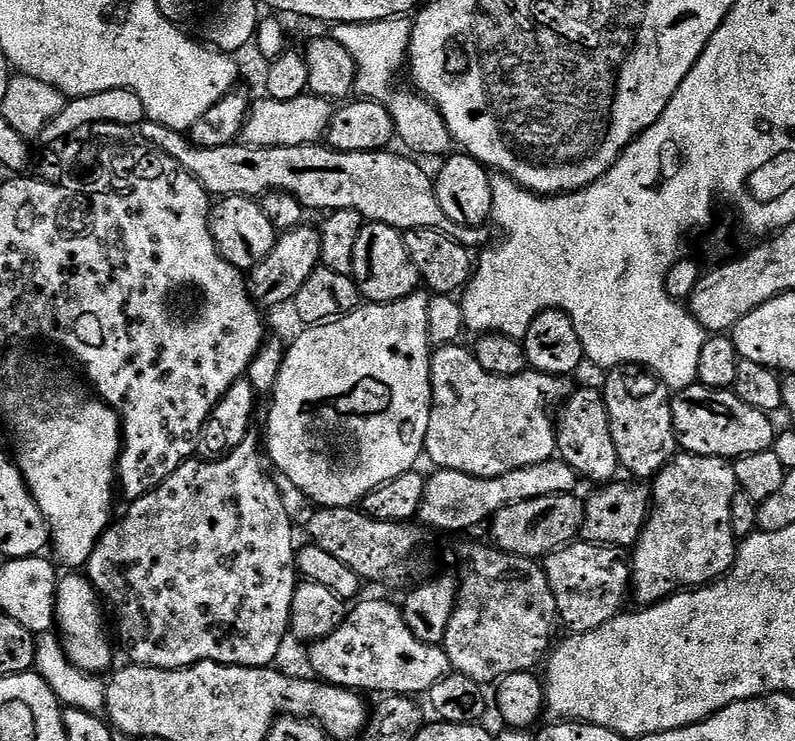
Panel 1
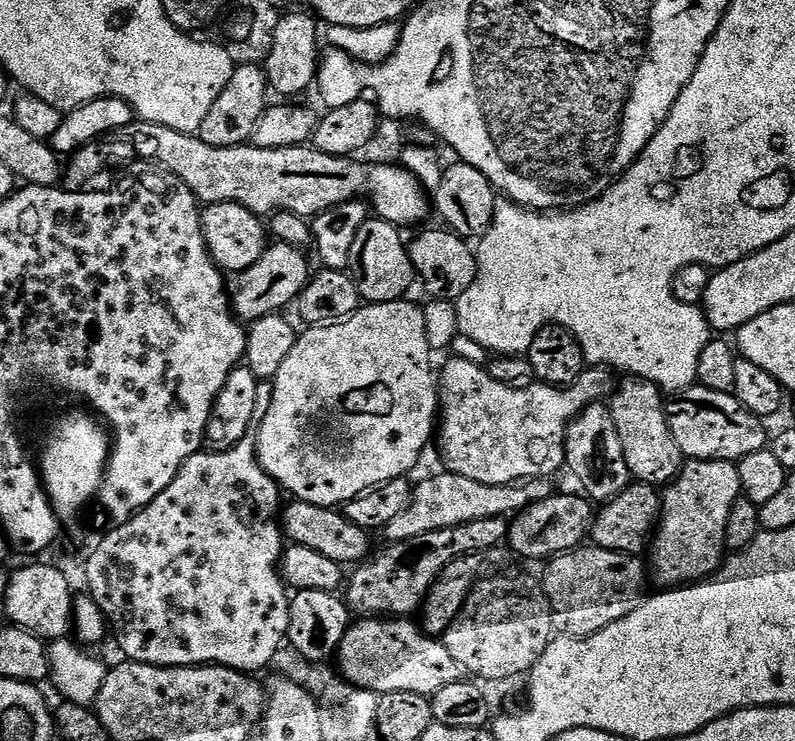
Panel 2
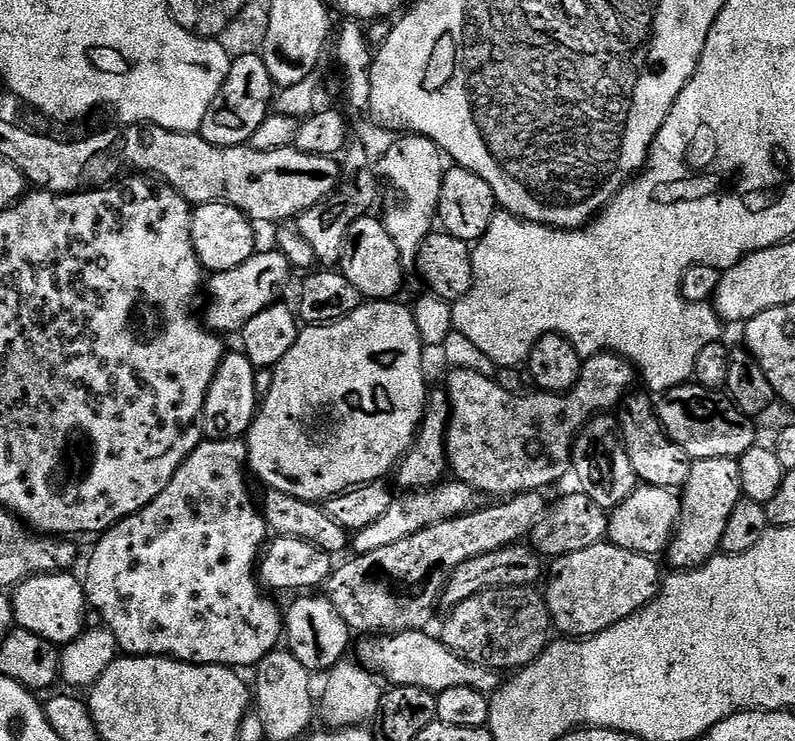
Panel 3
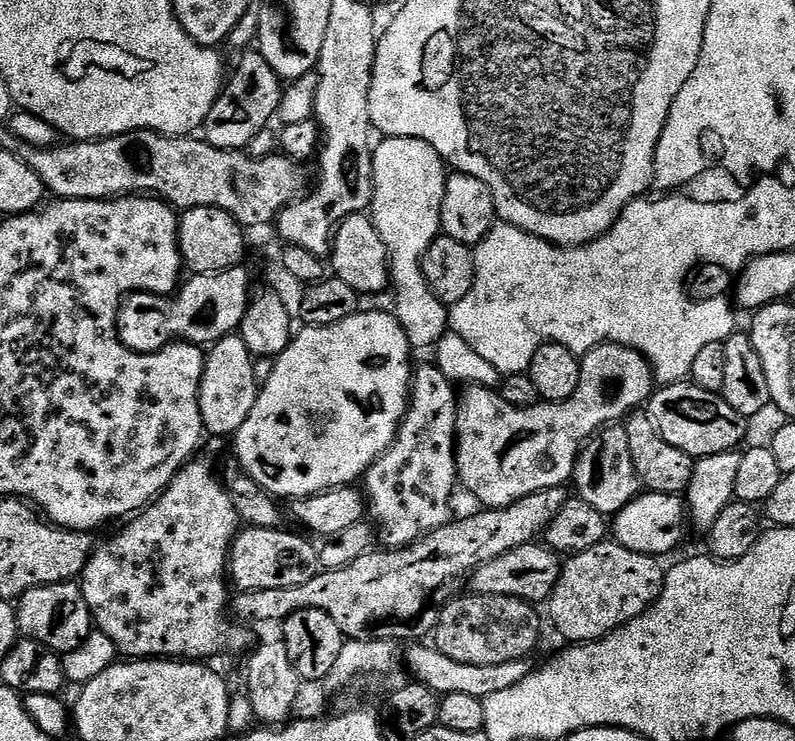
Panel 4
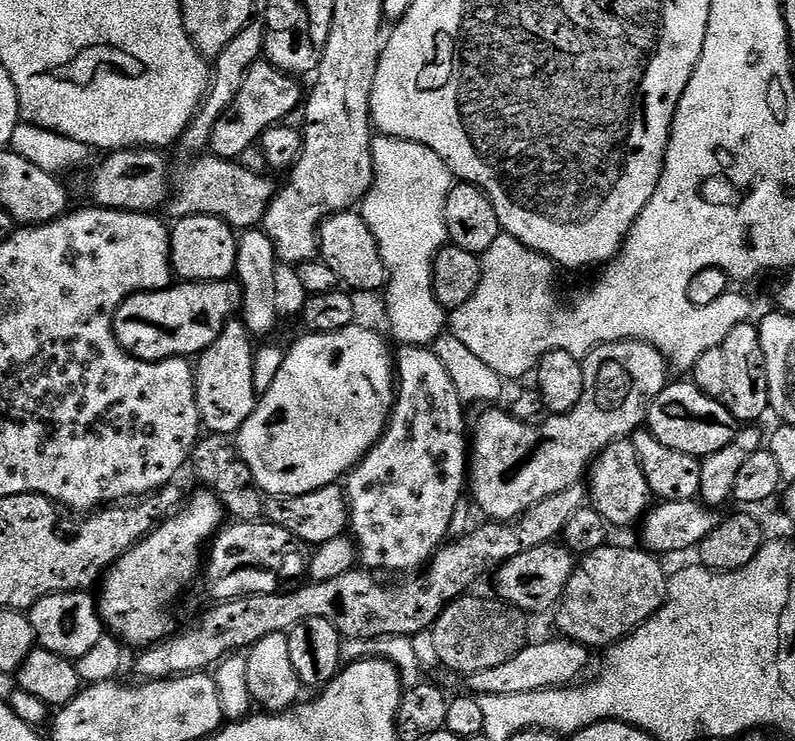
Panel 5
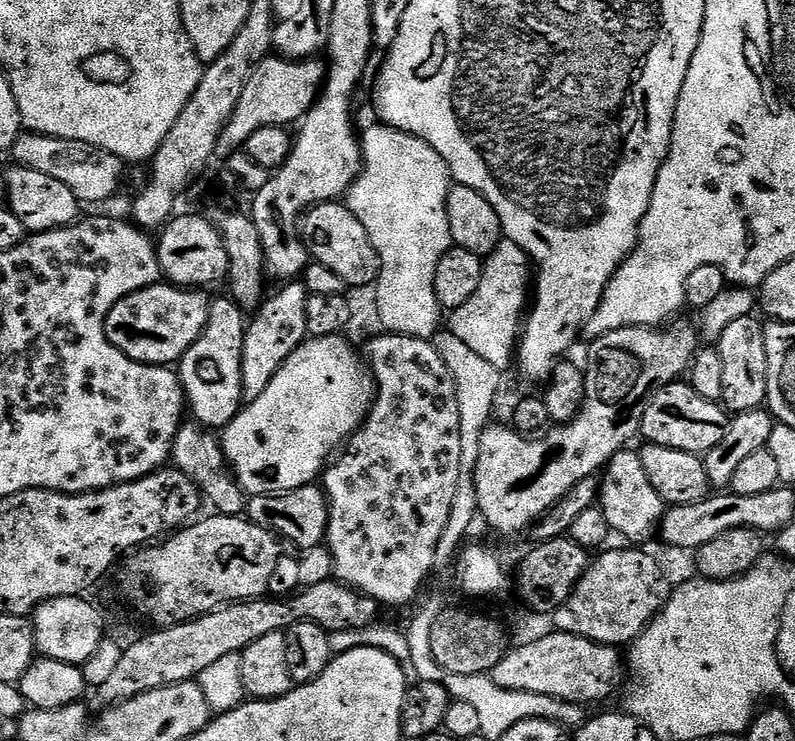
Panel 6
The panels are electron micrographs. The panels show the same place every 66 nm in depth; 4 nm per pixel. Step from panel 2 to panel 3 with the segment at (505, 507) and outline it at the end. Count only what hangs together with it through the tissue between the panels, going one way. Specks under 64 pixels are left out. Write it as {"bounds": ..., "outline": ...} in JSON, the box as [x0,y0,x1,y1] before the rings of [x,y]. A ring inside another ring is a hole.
{"bounds":[350,478,478,555],"outline":[[[445,478],[432,488],[409,491],[404,497],[393,499],[390,510],[378,518],[378,522],[370,522],[366,530],[355,533],[350,540],[350,548],[355,555],[370,554],[370,550],[379,550],[381,546],[390,546],[394,542],[402,542],[410,534],[422,530],[426,526],[434,526],[438,522],[446,522],[450,518],[464,516],[477,507],[478,493],[466,482],[455,478]]]}

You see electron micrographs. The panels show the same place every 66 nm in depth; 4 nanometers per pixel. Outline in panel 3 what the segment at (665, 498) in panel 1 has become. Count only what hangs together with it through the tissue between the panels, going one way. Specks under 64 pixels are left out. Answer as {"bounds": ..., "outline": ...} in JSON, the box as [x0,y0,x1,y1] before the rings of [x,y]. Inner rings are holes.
{"bounds":[666,458,742,570],"outline":[[[706,458],[695,461],[679,497],[680,516],[676,519],[676,528],[672,531],[666,557],[676,570],[702,567],[720,552],[722,533],[726,530],[730,510],[734,510],[742,498],[739,459]]]}

